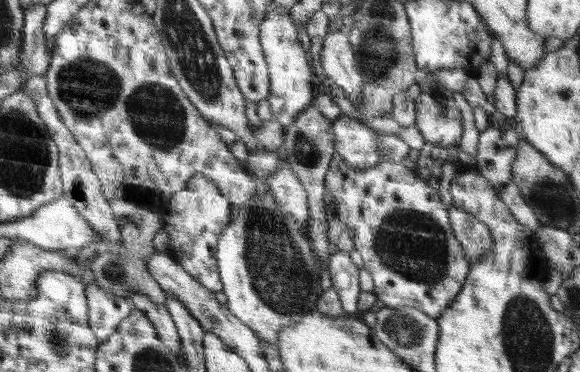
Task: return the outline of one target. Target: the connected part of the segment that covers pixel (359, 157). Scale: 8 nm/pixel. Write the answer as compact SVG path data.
M341 115L332 123L335 149L347 165L357 169L373 167L379 161L379 132L357 119Z

